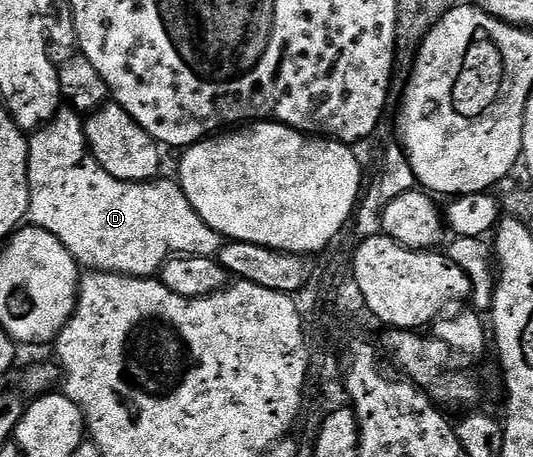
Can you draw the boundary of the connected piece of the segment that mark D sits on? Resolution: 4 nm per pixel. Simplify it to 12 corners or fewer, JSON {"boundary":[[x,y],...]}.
{"boundary":[[62,107],[29,214],[82,269],[153,278],[223,238],[176,179],[111,178]]}

